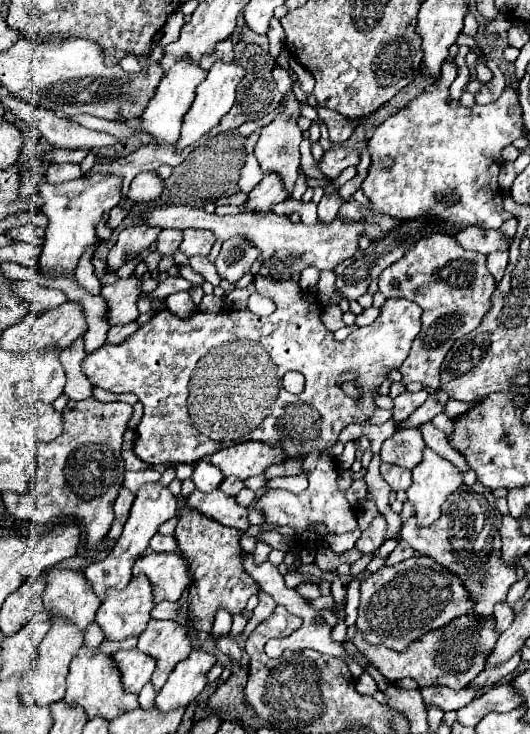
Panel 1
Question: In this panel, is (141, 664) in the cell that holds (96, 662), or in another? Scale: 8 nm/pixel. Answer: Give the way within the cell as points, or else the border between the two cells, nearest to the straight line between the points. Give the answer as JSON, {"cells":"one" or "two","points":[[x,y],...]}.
{"cells":"two","points":[[110,655],[112,657],[112,662],[114,662],[115,664],[116,670],[119,670],[123,691],[132,694],[138,694]]}

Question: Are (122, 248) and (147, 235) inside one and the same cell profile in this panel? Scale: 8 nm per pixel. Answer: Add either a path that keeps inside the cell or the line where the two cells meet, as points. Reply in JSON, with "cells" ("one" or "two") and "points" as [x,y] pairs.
{"cells":"one","points":[[136,243]]}

